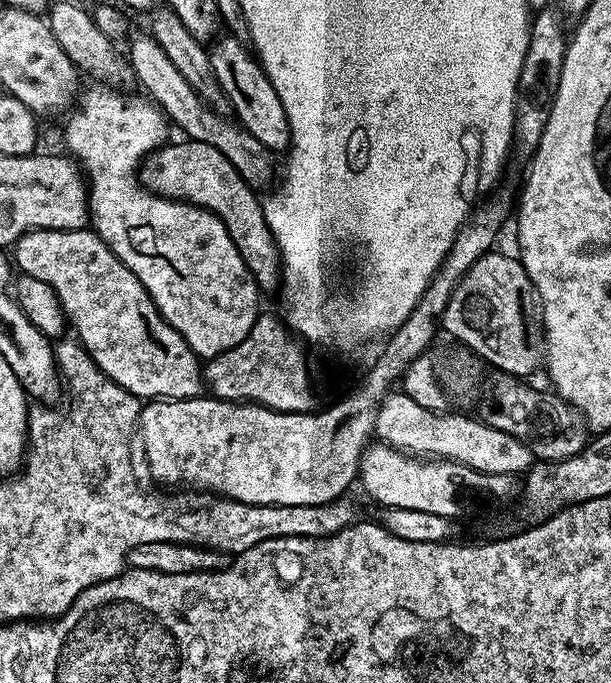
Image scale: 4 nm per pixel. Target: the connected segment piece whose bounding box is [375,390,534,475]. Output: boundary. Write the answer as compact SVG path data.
M390 390L380 400L380 409L376 412L375 435L383 443L409 455L458 461L459 464L484 473L519 475L528 471L534 463L529 447L517 436L491 427L477 417L474 419L462 414L426 410L400 390Z

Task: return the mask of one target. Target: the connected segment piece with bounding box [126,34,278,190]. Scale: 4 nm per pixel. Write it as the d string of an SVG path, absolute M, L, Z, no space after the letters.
M151 34L144 36L131 37L132 49L126 52L127 59L130 61L130 67L135 83L140 83L143 91L146 93L152 103L164 111L165 116L173 125L176 124L184 131L183 135L189 140L206 142L206 146L214 146L214 150L222 150L226 158L242 174L242 178L253 189L267 189L273 183L272 175L277 175L278 164L272 161L274 152L258 142L253 134L248 133L240 123L233 119L223 120L221 113L217 109L204 103L198 93L192 89L190 82L182 78L182 74L174 67L174 62L166 58L166 50L158 46L158 42Z

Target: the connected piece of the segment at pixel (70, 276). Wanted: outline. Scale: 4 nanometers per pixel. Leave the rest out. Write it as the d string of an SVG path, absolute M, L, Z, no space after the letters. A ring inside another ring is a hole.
M39 228L37 231L30 231L16 241L12 253L12 258L15 267L26 276L34 277L40 282L46 282L52 289L55 290L56 296L59 298L60 305L63 308L65 319L69 322L69 325L74 326L76 332L75 335L84 346L89 355L96 362L98 367L110 377L110 379L121 386L122 389L126 389L128 393L133 394L135 397L141 400L149 399L169 399L169 400L189 400L190 397L196 397L203 393L204 381L203 381L203 365L201 359L194 354L190 349L189 344L184 338L169 323L161 316L161 312L154 306L153 299L150 298L149 292L142 282L138 280L138 276L133 271L129 270L120 258L108 246L97 233L90 228L80 229L78 231L54 231L54 230L42 230Z

